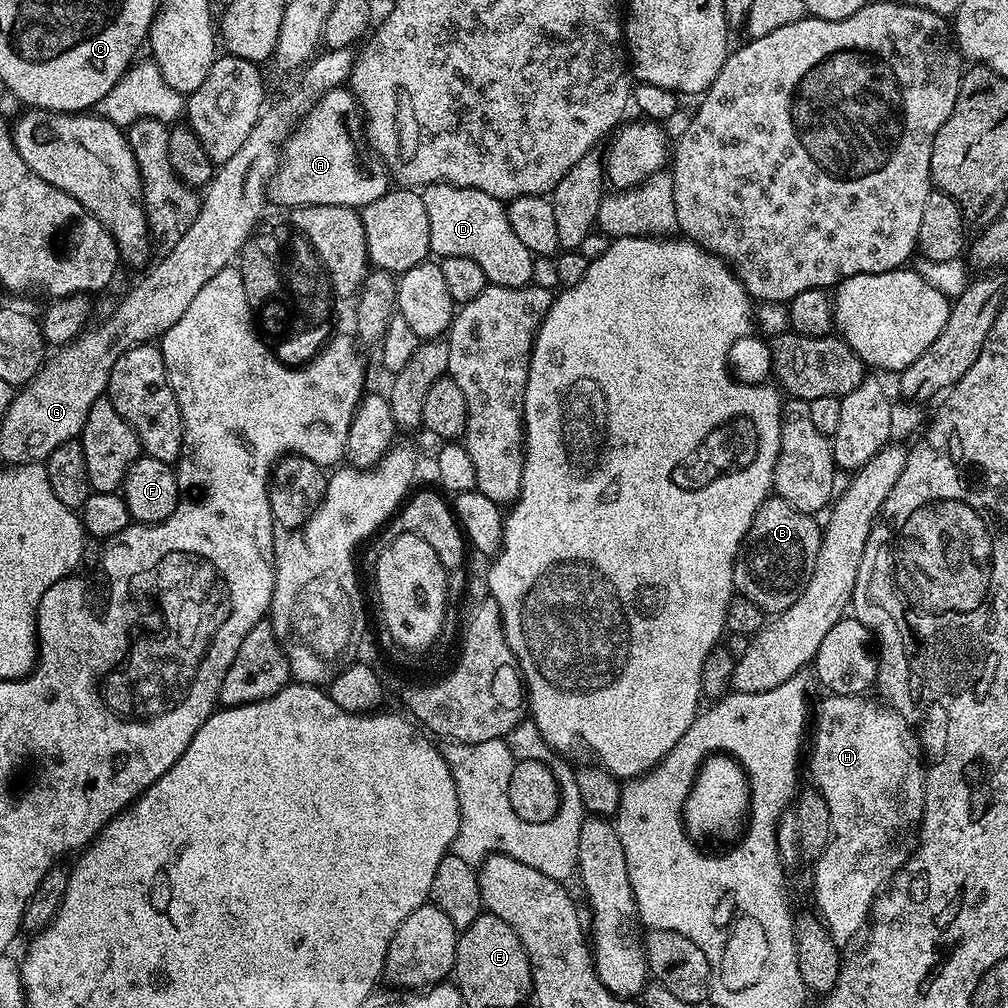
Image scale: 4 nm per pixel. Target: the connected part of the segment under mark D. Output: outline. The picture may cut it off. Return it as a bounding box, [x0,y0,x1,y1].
[420,184,534,288]

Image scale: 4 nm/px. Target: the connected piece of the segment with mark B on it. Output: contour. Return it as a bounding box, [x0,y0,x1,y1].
[732,498,821,614]

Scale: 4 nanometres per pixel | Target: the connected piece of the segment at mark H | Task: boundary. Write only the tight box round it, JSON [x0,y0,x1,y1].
[806,695,926,946]

